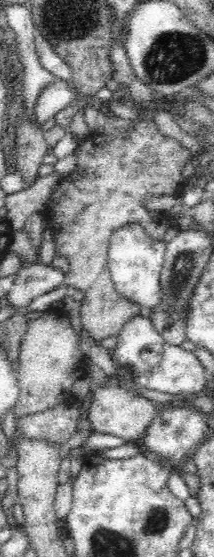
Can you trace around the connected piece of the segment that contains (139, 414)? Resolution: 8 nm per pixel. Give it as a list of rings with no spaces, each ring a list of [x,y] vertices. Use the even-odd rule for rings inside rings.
[[[111,378],[106,379],[106,385],[102,387],[93,384],[89,394],[92,395],[92,400],[85,409],[88,411],[93,431],[120,436],[127,443],[141,439],[158,413],[158,403],[141,396],[137,391],[123,389]]]

